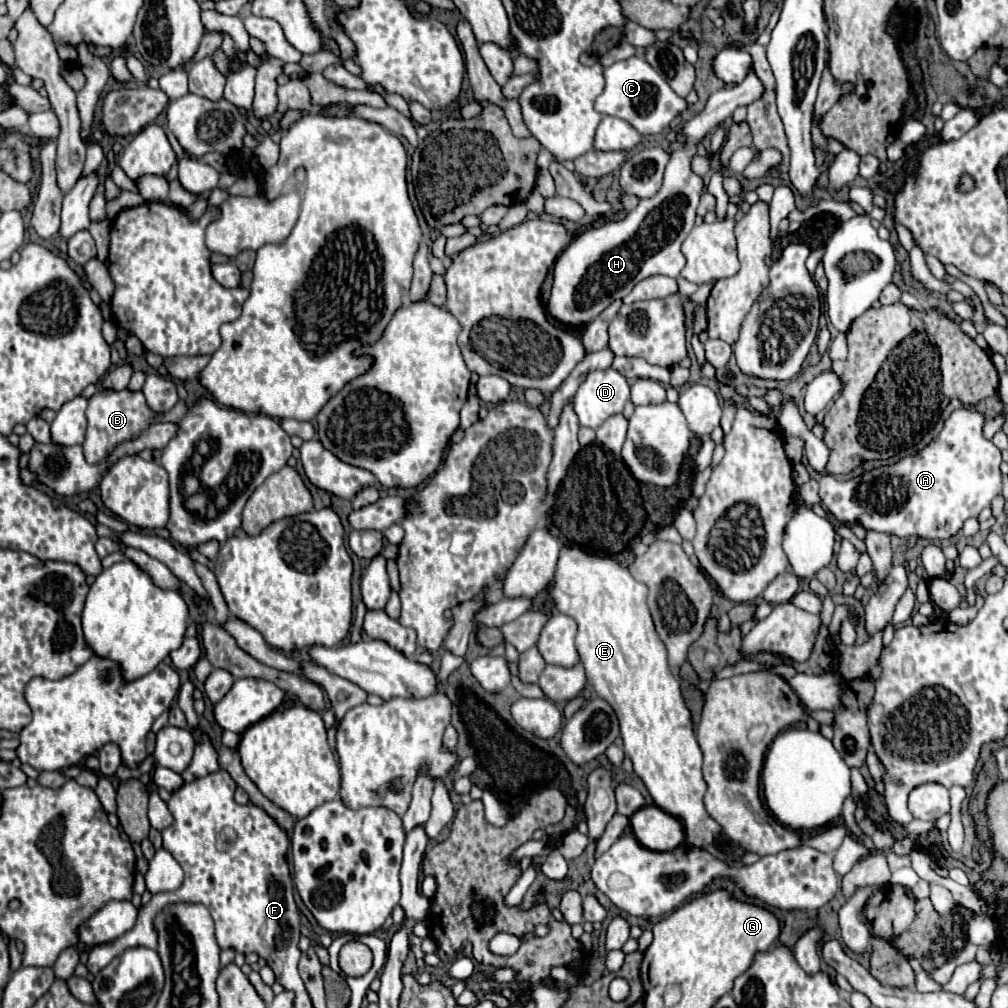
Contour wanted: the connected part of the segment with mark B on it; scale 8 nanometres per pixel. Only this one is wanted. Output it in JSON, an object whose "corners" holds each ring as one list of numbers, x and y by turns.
{"corners":[[99,389,89,399,87,419,89,419,89,427,85,433,83,455,85,455,87,463,97,465,99,461,107,459,107,453,111,453,111,449,115,449,115,445,121,445,123,441,131,441,131,437,139,437,139,433,143,429,149,429,149,425,155,423,157,413,147,407,143,391]]}

